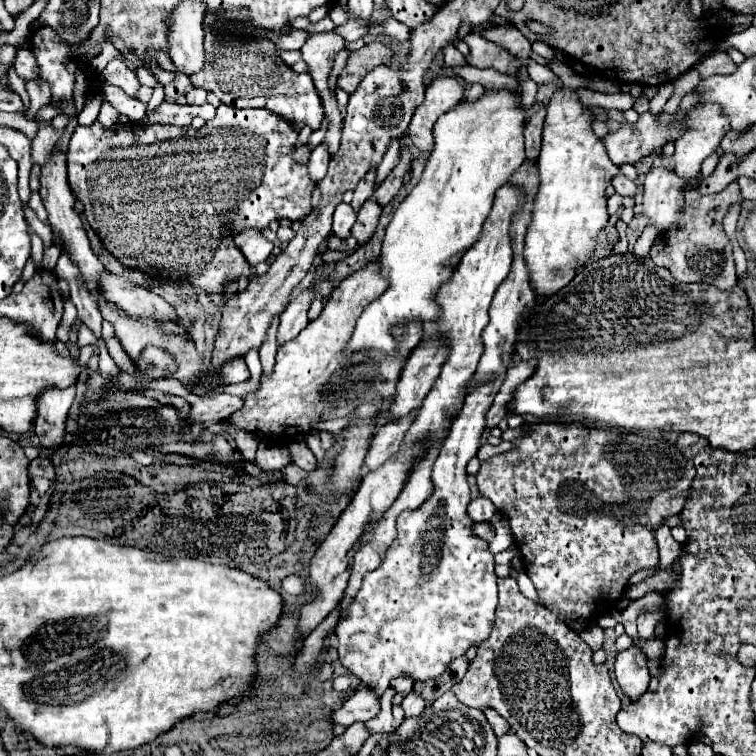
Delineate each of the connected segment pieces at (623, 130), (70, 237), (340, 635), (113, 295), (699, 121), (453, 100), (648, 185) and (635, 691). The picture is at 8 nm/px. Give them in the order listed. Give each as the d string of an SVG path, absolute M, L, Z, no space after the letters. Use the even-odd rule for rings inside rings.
M645 112L639 116L635 124L621 124L617 132L609 132L607 138L603 138L609 158L619 166L619 164L635 164L643 156L651 154L653 150L659 150L665 146L665 142L675 140L683 132L683 120L677 124L659 124L659 116L653 116L651 112ZM635 128L635 130L631 130Z
M55 144L53 152L51 152L51 158L47 164L41 166L41 174L39 174L39 182L41 182L41 198L43 198L43 204L49 212L49 222L53 228L61 230L61 236L65 240L65 248L71 256L71 260L81 268L81 276L85 278L85 282L91 286L91 294L95 300L99 300L99 290L97 290L97 284L99 284L99 276L101 276L101 270L103 270L103 264L99 262L99 258L93 254L91 246L89 246L89 240L87 240L87 234L83 230L83 224L79 220L79 214L75 212L75 196L69 188L69 182L67 182L67 166L65 166L65 154L63 150L59 148L59 144Z
M525 164L511 176L513 184L521 184L525 188L525 208L513 216L513 268L505 278L505 284L497 288L493 304L489 308L491 322L483 332L483 354L477 368L477 378L489 376L489 382L475 388L469 396L465 396L465 408L457 420L453 420L449 436L441 446L441 456L437 456L433 464L433 496L425 500L425 504L413 512L401 512L397 518L397 540L387 552L385 562L363 576L363 586L345 610L345 620L335 626L337 634L337 650L341 664L355 676L361 678L377 696L381 696L389 682L397 676L407 676L411 680L427 680L441 676L449 662L457 656L463 656L473 644L481 644L487 640L497 608L497 574L493 570L495 558L489 552L489 544L479 536L473 536L473 520L469 520L467 506L471 500L465 466L477 454L481 446L481 436L485 430L485 412L489 404L493 404L493 396L499 392L505 372L511 366L511 354L517 334L519 314L533 306L535 296L529 288L529 270L525 268L525 258L521 256L521 248L525 242L525 228L529 228L529 208L533 208L533 196L537 194L537 164L533 168L525 168Z
M105 270L105 276L101 276L101 292L105 292L105 300L109 300L109 304L117 304L117 308L131 316L151 320L177 318L173 306L167 304L161 296L149 292L143 286L137 286L127 278L115 276L109 270Z
M697 104L689 110L689 128L675 140L675 172L681 178L695 178L699 174L701 162L719 148L721 138L729 132L729 118L715 104Z
M435 78L427 86L425 100L419 108L415 108L407 132L415 148L419 148L421 152L433 150L433 124L441 114L445 114L449 108L463 100L463 92L465 88L459 84L457 78Z
M657 166L647 170L643 184L643 216L655 224L659 232L675 226L685 198L685 188L695 186L697 180L681 180L673 170Z
M637 646L619 652L615 660L615 676L623 692L631 700L637 700L643 692L647 692L651 680L647 670L647 656Z

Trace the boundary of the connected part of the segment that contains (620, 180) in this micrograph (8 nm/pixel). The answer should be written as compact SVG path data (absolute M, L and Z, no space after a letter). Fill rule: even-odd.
M619 174L617 178L613 178L613 186L615 186L615 190L624 197L634 197L637 192L635 182L631 182L631 180L629 180L627 176L623 176L623 174Z

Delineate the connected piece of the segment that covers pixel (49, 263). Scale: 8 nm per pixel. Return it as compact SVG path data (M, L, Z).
M47 246L45 248L45 254L43 254L43 268L45 270L53 270L55 268L55 264L57 264L57 260L59 260L59 248L57 246Z

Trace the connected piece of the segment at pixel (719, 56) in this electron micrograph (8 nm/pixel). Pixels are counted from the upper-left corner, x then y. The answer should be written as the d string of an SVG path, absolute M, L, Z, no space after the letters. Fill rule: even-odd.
M715 51L705 56L695 68L699 70L701 78L705 78L705 76L715 76L715 74L731 74L733 70L737 70L737 65L731 62L731 58L724 51Z

